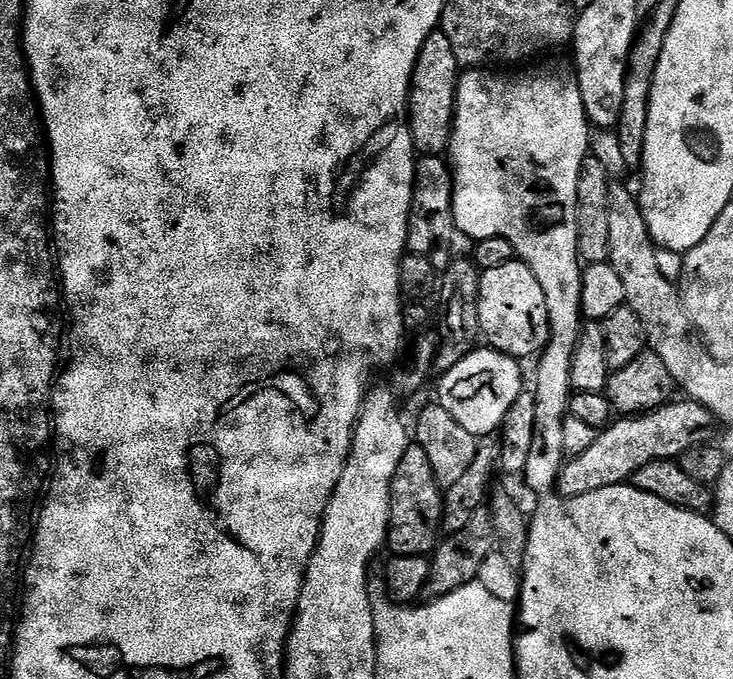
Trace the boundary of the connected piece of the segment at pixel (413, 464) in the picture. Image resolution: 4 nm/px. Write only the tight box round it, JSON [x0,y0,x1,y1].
[386,442,444,556]

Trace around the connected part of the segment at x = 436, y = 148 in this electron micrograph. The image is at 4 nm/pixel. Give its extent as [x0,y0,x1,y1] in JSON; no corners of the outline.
[408,30,461,156]

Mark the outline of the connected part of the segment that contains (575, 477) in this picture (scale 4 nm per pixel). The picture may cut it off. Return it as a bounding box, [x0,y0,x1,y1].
[559,398,714,501]

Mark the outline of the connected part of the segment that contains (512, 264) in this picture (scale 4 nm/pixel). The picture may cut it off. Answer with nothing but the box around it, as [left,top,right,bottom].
[478,258,548,358]

